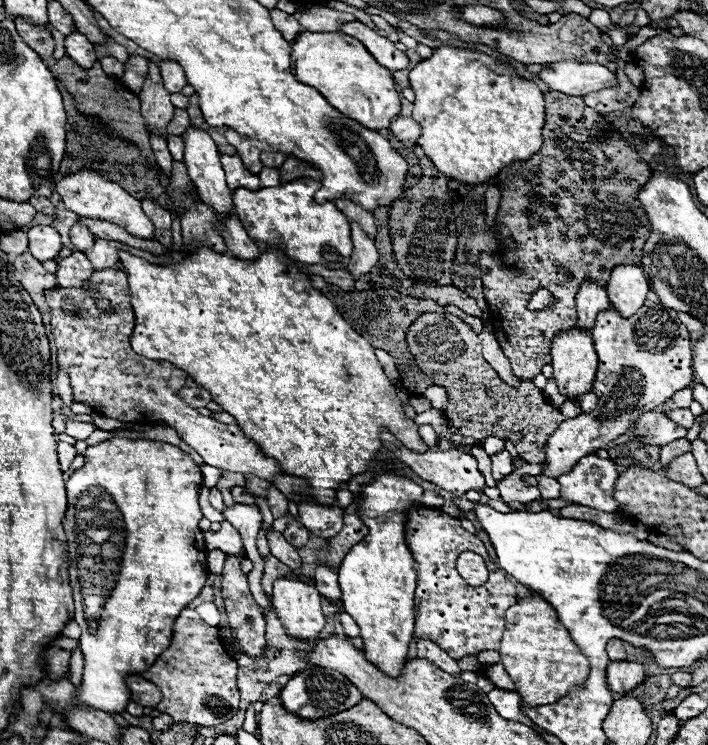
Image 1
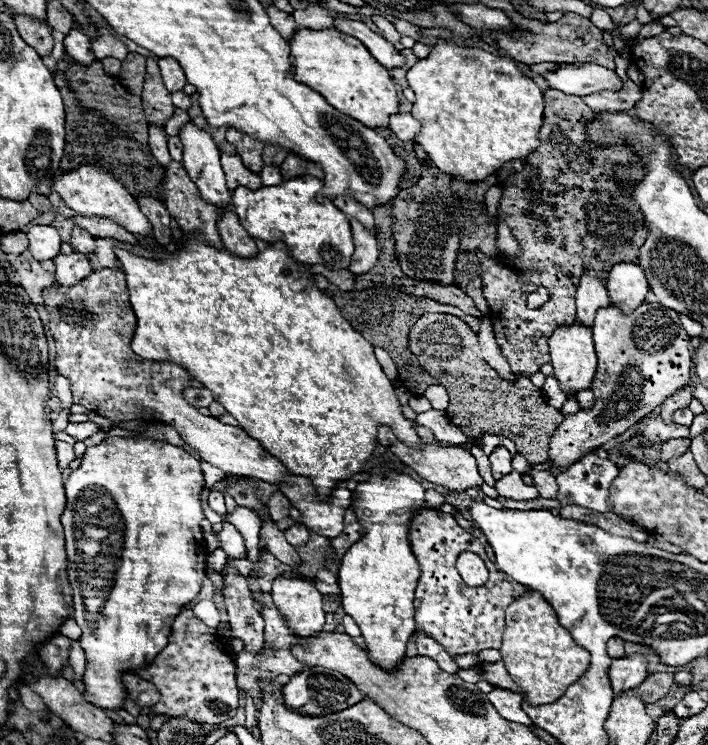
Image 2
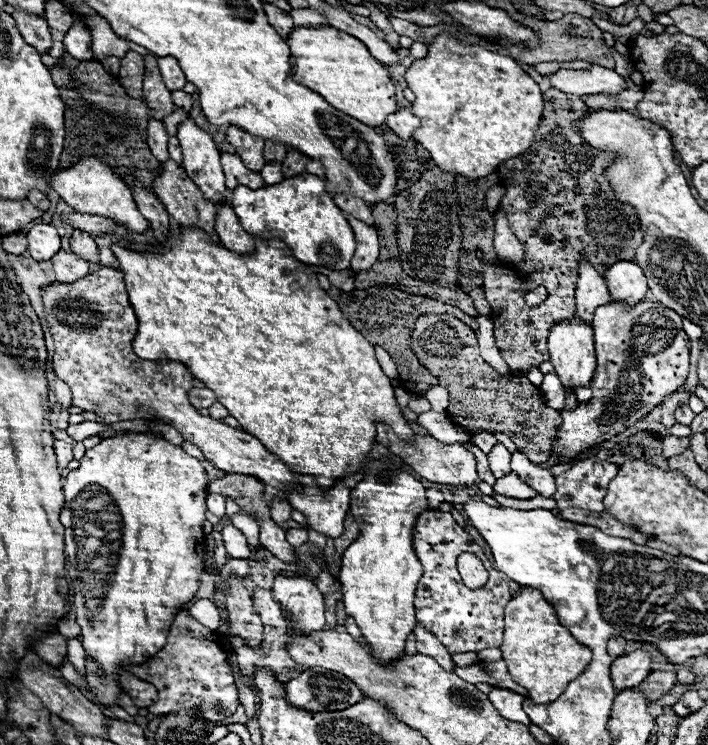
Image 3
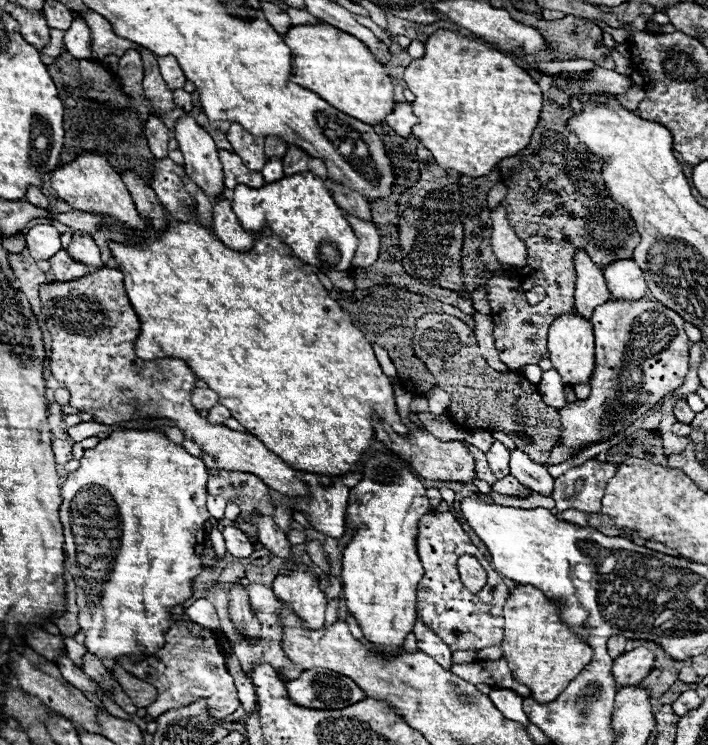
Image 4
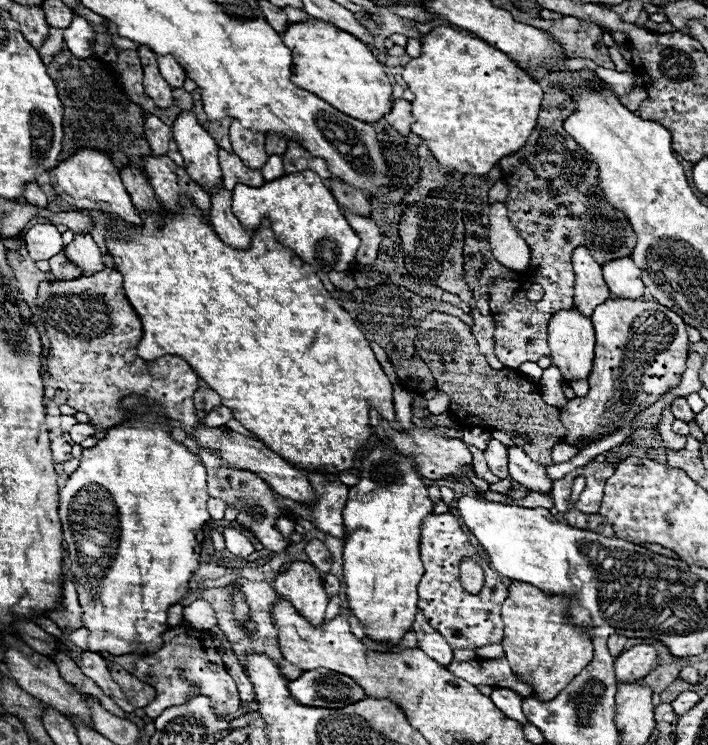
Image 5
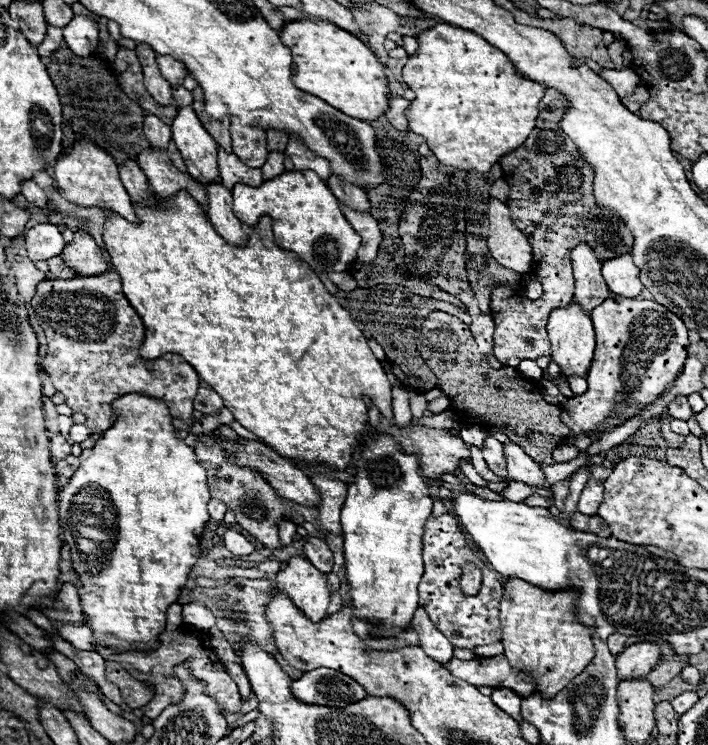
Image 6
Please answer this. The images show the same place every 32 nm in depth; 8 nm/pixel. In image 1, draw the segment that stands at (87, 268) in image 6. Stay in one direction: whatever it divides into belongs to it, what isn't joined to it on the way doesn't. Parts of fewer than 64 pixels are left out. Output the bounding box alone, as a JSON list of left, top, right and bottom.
[70,222,96,252]

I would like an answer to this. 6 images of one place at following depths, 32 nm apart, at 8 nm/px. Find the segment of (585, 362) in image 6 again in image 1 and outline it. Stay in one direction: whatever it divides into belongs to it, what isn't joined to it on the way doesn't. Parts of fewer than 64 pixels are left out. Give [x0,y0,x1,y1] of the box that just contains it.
[550,328,598,402]

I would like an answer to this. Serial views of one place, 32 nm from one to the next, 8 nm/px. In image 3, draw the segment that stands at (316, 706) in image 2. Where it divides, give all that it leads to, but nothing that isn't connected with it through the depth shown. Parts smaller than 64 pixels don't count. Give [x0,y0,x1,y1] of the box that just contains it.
[286,668,364,712]

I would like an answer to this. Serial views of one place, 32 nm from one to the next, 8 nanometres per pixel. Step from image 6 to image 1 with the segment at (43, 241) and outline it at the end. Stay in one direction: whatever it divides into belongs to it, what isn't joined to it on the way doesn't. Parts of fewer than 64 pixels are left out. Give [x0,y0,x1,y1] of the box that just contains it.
[28,226,62,262]

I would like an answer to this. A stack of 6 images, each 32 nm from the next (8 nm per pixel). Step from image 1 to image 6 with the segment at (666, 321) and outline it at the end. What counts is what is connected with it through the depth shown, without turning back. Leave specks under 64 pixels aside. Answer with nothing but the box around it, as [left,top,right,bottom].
[562,296,690,440]

